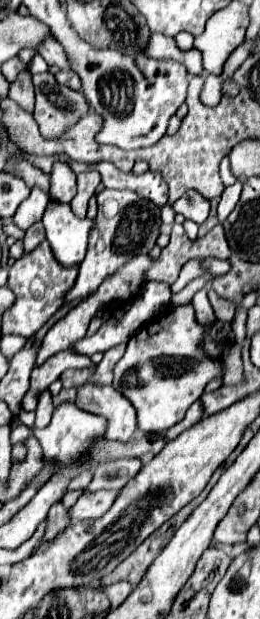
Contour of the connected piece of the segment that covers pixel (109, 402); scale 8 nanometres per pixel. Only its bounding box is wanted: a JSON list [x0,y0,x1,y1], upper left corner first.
[75,381,137,443]

